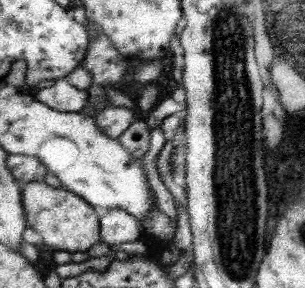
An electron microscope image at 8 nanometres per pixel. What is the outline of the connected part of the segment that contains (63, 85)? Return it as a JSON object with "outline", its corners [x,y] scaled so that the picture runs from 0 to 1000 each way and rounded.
{"outline":[[[216,267],[193,271],[164,302],[131,309],[111,340],[174,385],[213,392],[272,389],[292,358],[289,313],[230,295]]]}

